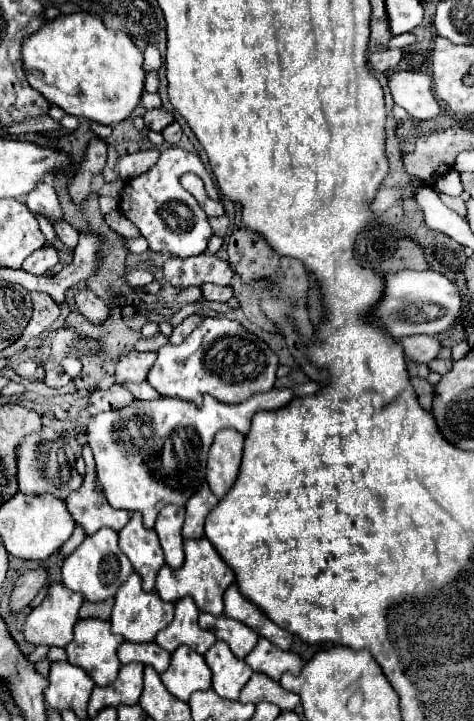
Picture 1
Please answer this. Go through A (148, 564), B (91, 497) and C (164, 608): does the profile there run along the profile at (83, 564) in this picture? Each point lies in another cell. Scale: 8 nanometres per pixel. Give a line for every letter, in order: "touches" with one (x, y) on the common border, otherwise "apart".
A: touches (124, 553)
B: touches (102, 527)
C: touches (122, 583)

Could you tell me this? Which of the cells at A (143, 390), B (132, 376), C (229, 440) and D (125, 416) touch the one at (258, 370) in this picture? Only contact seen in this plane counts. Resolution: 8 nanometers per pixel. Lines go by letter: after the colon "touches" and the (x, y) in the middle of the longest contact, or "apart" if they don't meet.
A: touches (155, 388)
B: touches (150, 367)
C: apart
D: touches (215, 398)

